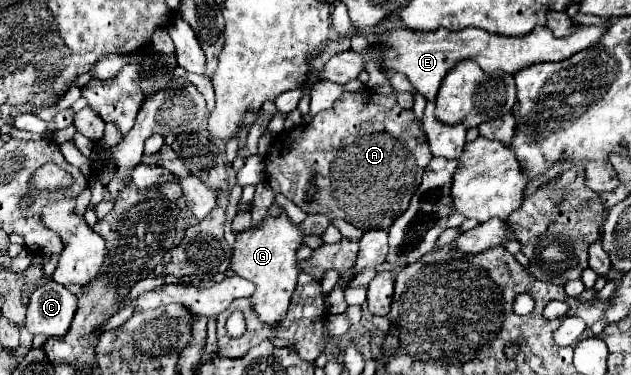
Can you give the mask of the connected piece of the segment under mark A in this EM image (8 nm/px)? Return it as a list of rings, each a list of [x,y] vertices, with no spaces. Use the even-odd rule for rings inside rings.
[[[363,90],[363,92],[343,92],[343,96],[341,96],[329,110],[323,110],[323,112],[319,112],[317,116],[313,116],[311,124],[307,124],[305,128],[303,128],[303,126],[297,126],[297,128],[291,128],[291,130],[281,132],[281,134],[275,138],[275,142],[273,142],[271,150],[269,150],[269,154],[265,156],[265,164],[267,164],[267,184],[271,186],[273,194],[283,194],[283,196],[287,196],[287,198],[293,200],[305,214],[327,214],[331,220],[333,220],[333,218],[343,218],[343,220],[347,220],[349,224],[353,224],[355,228],[367,232],[367,230],[377,230],[377,228],[389,228],[389,226],[407,210],[409,200],[411,200],[411,196],[415,194],[415,190],[419,188],[421,176],[423,176],[423,172],[425,172],[425,168],[427,168],[427,164],[429,164],[431,158],[433,158],[433,156],[431,156],[431,150],[427,148],[427,138],[425,138],[425,134],[423,134],[423,130],[421,130],[421,124],[415,120],[413,110],[401,110],[399,104],[397,104],[397,100],[395,100],[395,96],[383,96],[383,94],[377,94],[377,92],[371,92],[371,90]],[[313,170],[315,170],[315,174],[317,174],[319,178],[323,178],[323,180],[317,180],[317,182],[315,182],[315,184],[317,184],[317,196],[315,196],[313,202],[307,202],[307,200],[305,200],[305,192],[307,192],[307,186],[309,186],[309,182],[311,182],[311,178],[313,178]]]

